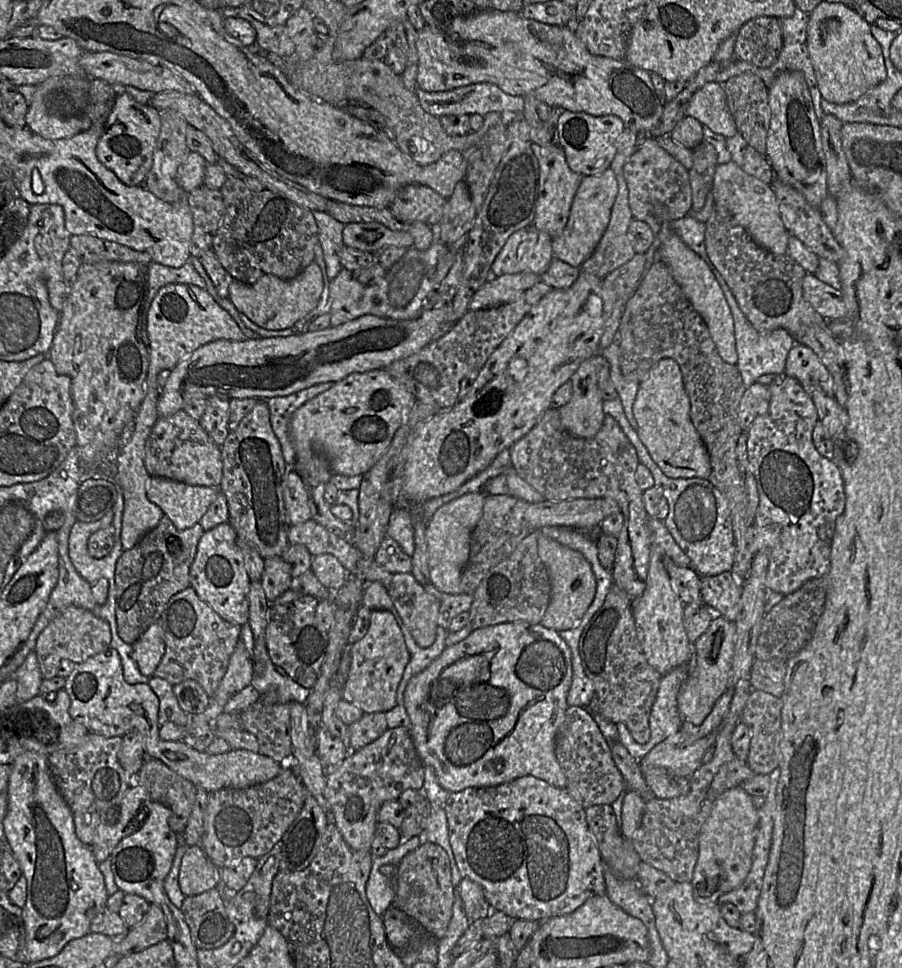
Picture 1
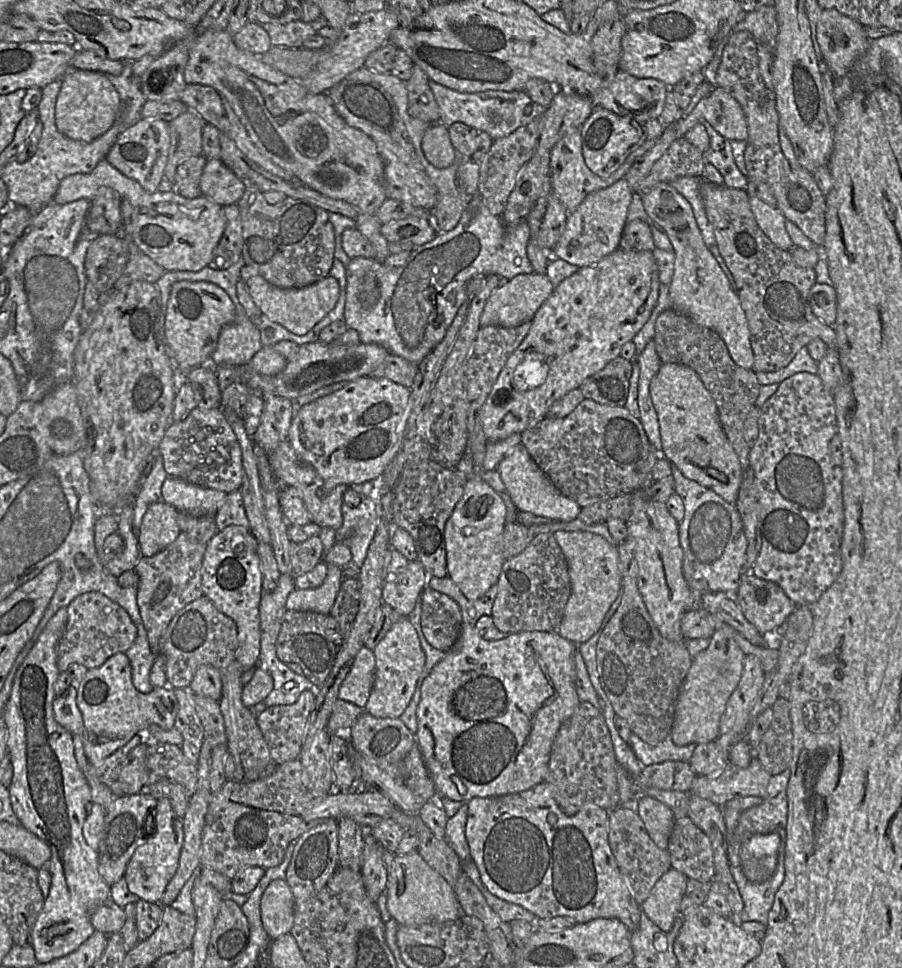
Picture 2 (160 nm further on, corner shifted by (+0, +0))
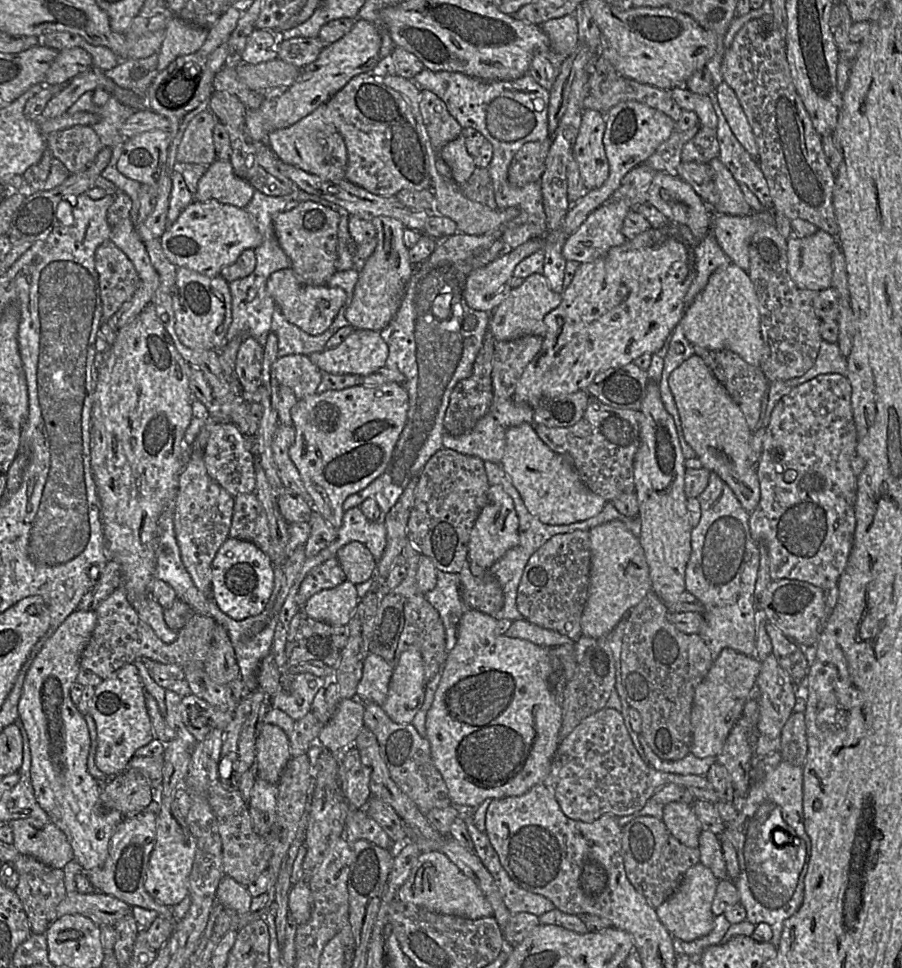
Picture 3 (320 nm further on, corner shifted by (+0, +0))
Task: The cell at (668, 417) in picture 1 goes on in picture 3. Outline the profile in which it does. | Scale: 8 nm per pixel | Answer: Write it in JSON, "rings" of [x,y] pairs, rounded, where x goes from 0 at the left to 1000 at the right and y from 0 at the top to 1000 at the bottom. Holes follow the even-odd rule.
{"rings":[[[767,367],[744,384],[741,398],[753,427],[755,459],[757,454],[771,467],[778,482],[796,491],[812,505],[823,524],[834,530],[844,509],[834,478],[834,445],[824,426],[773,367]]]}

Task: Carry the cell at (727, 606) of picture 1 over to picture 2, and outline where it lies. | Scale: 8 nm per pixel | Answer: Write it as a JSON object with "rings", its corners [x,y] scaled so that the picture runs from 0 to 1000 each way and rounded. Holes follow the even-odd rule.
{"rings":[[[823,593],[814,614],[826,638],[844,654],[867,650],[884,625],[858,601]]]}

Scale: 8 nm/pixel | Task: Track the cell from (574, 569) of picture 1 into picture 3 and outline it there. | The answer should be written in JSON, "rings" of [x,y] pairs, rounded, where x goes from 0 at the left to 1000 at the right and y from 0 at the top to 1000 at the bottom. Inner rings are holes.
{"rings":[[[686,537],[653,548],[655,588],[652,618],[644,638],[645,657],[665,660],[723,611],[720,585],[708,555]]]}

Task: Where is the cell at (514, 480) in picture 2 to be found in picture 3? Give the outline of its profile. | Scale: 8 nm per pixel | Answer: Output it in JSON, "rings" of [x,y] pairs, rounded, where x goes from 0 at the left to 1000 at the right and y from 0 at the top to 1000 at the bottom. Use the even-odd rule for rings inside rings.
{"rings":[[[580,437],[561,445],[554,478],[586,529],[601,540],[624,542],[647,538],[664,531],[673,520],[647,501],[631,474],[611,465],[600,455],[592,438]]]}

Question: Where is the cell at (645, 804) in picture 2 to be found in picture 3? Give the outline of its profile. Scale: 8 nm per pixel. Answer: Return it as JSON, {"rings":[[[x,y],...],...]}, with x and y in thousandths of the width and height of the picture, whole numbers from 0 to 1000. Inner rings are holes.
{"rings":[[[753,829],[737,832],[734,848],[753,870],[762,875],[774,876],[779,855],[765,832]]]}

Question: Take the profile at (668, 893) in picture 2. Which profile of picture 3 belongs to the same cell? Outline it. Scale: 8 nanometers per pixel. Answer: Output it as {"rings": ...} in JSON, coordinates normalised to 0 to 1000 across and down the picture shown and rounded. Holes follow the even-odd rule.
{"rings":[[[775,892],[761,900],[751,919],[726,939],[732,951],[747,971],[766,973],[787,965],[793,957],[794,946],[789,941],[789,934],[796,911],[797,908],[790,901]]]}

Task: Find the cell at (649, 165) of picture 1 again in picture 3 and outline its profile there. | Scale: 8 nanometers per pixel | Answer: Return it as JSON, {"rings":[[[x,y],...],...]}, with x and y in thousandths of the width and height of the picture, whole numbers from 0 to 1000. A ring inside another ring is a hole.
{"rings":[[[777,131],[773,138],[758,150],[755,166],[785,169],[796,161],[795,133]]]}

